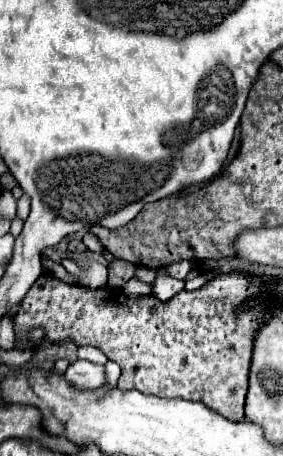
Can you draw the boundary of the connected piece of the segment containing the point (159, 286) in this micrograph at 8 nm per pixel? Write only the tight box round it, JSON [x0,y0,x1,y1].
[153,270,185,302]

